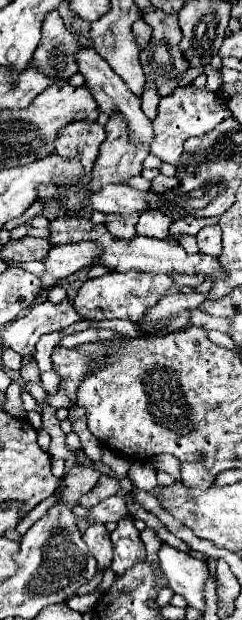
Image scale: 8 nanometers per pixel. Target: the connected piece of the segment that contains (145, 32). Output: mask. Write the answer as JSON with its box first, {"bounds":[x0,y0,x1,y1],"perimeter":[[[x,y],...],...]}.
{"bounds":[133,19,151,47],"perimeter":[[[143,19],[133,23],[133,33],[135,33],[137,41],[139,41],[139,47],[147,47],[147,43],[151,39],[151,27]]]}

